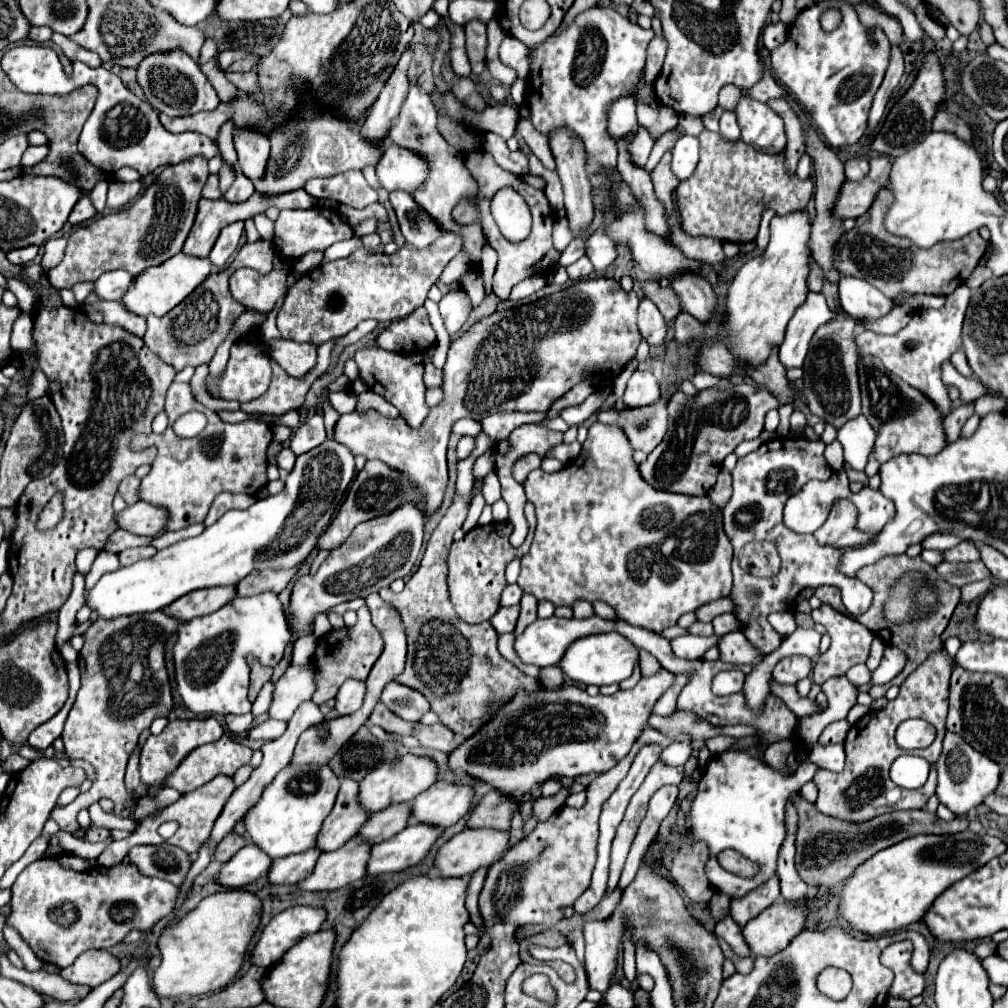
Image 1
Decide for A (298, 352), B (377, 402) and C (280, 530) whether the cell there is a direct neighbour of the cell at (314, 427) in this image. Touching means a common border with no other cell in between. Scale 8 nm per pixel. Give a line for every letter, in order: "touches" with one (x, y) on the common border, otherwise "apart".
A: apart
B: apart
C: touches (312, 448)

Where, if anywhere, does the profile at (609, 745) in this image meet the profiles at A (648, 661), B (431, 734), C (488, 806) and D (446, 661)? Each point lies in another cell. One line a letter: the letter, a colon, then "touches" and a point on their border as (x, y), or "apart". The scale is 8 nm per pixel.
A: touches (651, 675)
B: touches (455, 749)
C: touches (501, 793)
D: touches (499, 709)

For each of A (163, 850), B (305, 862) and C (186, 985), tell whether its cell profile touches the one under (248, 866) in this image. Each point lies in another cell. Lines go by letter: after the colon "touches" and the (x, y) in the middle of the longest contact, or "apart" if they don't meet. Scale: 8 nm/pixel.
A: apart
B: touches (269, 868)
C: touches (233, 889)

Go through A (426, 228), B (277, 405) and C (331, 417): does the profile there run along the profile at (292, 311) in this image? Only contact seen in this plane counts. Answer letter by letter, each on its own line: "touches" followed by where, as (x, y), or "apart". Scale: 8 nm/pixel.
A: touches (426, 246)
B: touches (327, 341)
C: apart

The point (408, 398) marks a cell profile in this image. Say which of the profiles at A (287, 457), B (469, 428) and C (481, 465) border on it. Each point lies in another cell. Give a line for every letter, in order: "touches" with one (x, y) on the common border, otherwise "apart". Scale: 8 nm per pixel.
A: apart
B: apart
C: apart

